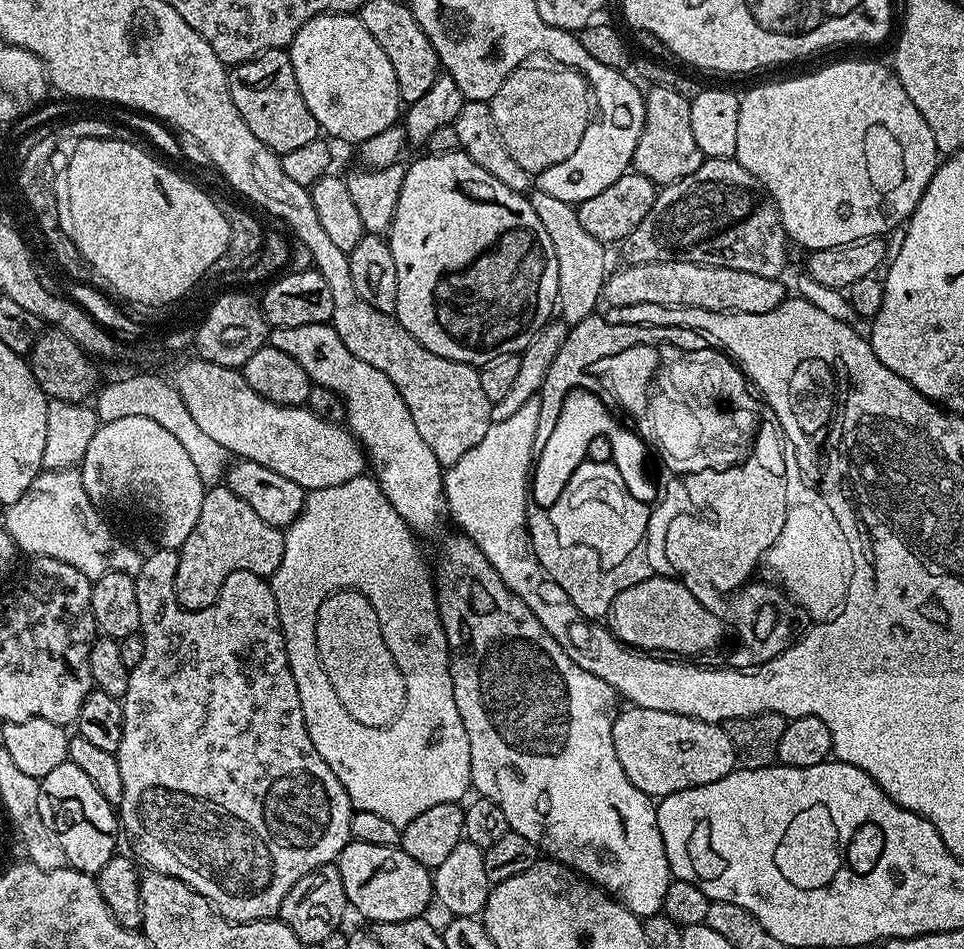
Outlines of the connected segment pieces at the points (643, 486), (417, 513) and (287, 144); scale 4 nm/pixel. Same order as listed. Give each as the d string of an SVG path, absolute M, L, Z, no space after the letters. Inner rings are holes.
M579 386L568 393L562 410L558 416L558 422L551 431L550 438L546 441L546 446L538 453L534 460L534 467L530 473L530 500L536 508L553 505L553 502L544 502L546 494L550 496L550 490L554 490L554 496L561 493L564 489L564 480L568 480L568 472L572 472L572 468L576 468L576 460L580 460L580 456L584 456L584 448L588 448L588 440L592 440L592 436L596 436L596 432L608 432L608 436L612 436L612 444L616 444L616 460L620 460L620 468L624 468L624 483L630 491L634 493L642 493L646 496L655 495L654 482L648 480L648 476L644 476L644 472L640 472L640 468L644 468L644 452L640 452L640 444L636 444L636 440L632 440L632 436L628 436L628 426L621 426L617 417L614 416L608 420L608 416L604 416L604 408L600 408L599 395L587 392L584 386Z
M331 323L315 324L314 326L290 326L289 328L272 328L270 344L283 353L294 358L302 370L306 370L313 385L334 390L344 399L344 415L347 427L353 436L360 441L364 450L370 472L380 483L382 494L390 498L390 506L402 514L402 518L416 533L417 537L436 536L449 523L448 500L444 496L444 472L438 458L434 458L434 450L426 446L422 434L414 426L414 418L410 418L410 410L406 410L406 402L402 402L402 394L398 394L398 386L382 374L382 370L374 370L370 362L362 362L362 358L354 358L350 350L346 350L342 338L332 329Z
M282 48L266 50L245 64L231 65L228 74L230 98L242 114L242 122L250 126L254 138L277 154L298 150L306 142L314 142L321 135L320 123L310 114L302 90L298 90L298 78L294 78L294 66L287 51Z

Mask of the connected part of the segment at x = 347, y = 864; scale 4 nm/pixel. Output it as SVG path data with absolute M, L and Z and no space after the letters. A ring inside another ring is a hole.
M351 839L340 852L338 867L351 911L372 920L373 925L423 917L428 903L433 903L433 873L398 846L370 846L370 842Z

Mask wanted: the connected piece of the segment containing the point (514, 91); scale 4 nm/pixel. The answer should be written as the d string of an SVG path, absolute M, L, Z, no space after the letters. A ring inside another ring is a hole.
M523 64L515 68L505 82L497 85L494 98L488 103L491 106L491 120L506 150L510 151L510 156L518 166L530 174L535 174L547 171L550 166L568 161L570 155L574 154L591 121L592 104L590 89L580 72L575 69L553 68L552 70L530 65Z

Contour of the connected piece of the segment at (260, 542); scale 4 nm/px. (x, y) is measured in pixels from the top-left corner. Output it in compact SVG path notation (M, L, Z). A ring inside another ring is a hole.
M209 487L202 498L198 523L178 550L180 557L174 578L176 600L186 610L197 612L218 598L222 582L238 570L270 578L278 570L278 562L282 562L283 549L281 529L270 526L270 522L262 522L262 518L258 518L258 514L228 487Z

